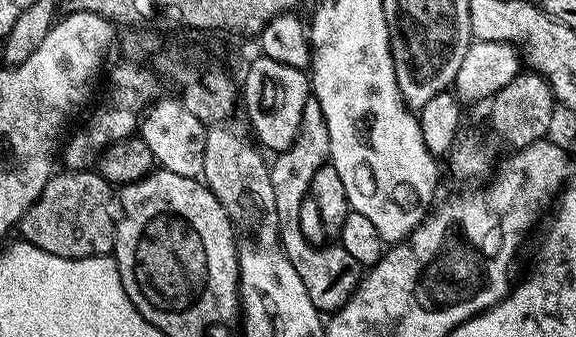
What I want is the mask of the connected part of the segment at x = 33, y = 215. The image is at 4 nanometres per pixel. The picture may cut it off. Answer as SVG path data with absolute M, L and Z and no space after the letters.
M57 171L49 178L47 187L43 187L43 191L39 195L39 199L35 199L35 203L29 208L24 215L21 216L19 222L19 233L24 240L30 241L35 247L39 247L43 251L47 251L51 255L59 255L63 259L83 259L84 257L103 257L112 254L113 251L113 234L115 232L115 209L109 204L115 201L115 189L110 185L100 173L96 171Z

